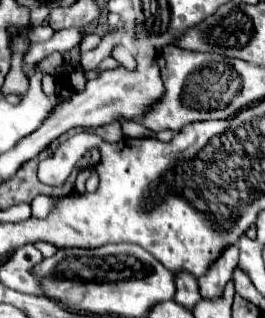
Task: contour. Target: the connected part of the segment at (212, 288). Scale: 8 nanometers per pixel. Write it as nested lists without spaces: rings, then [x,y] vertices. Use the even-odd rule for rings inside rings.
[[[226,246],[226,250],[220,254],[218,262],[214,262],[214,266],[210,266],[210,270],[206,270],[206,274],[202,278],[198,278],[198,286],[200,286],[200,294],[202,298],[216,298],[222,296],[222,290],[226,286],[226,282],[230,282],[232,278],[232,270],[238,264],[238,246]]]

